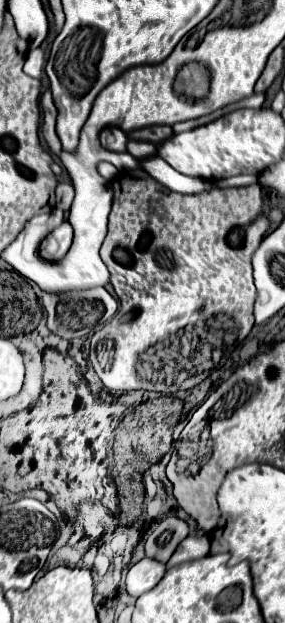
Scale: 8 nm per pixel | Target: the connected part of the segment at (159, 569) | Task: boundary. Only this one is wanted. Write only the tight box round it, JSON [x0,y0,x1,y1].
[127,559,165,597]

